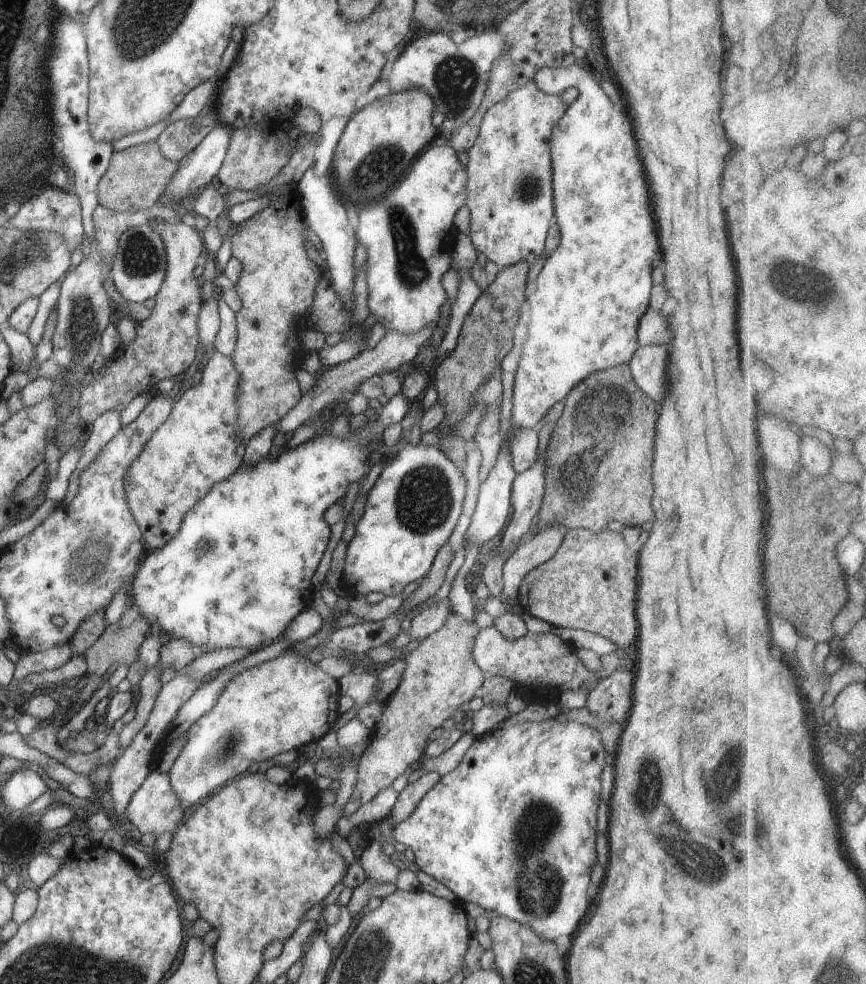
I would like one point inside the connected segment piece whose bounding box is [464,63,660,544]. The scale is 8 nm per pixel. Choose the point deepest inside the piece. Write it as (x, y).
(592, 291)

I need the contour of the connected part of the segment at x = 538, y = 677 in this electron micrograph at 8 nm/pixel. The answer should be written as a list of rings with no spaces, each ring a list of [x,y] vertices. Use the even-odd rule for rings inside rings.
[[[494,625],[484,629],[480,629],[473,646],[473,655],[476,664],[483,670],[485,674],[498,675],[510,679],[516,689],[520,690],[525,696],[530,696],[532,701],[540,704],[554,701],[557,695],[567,690],[583,690],[593,691],[602,679],[610,676],[618,669],[634,672],[634,657],[632,651],[625,649],[616,649],[601,657],[601,669],[596,672],[590,670],[577,655],[575,648],[570,643],[563,641],[556,634],[552,633],[531,633],[528,631],[524,636],[518,640],[506,638]]]

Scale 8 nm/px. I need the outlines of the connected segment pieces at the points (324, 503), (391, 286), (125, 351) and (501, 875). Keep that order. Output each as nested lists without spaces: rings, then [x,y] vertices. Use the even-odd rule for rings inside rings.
[[[386,410],[382,414],[382,420],[368,423],[364,427],[357,429],[355,432],[350,430],[346,438],[336,438],[331,434],[330,426],[322,435],[308,442],[296,445],[294,448],[283,446],[282,453],[276,458],[269,457],[269,454],[262,461],[253,467],[242,463],[235,473],[228,476],[227,479],[217,482],[208,494],[204,495],[183,518],[178,532],[171,541],[158,550],[150,551],[143,558],[139,565],[137,573],[132,578],[128,587],[129,602],[140,611],[140,614],[149,622],[149,624],[158,624],[162,633],[169,635],[172,639],[187,640],[194,647],[202,647],[208,651],[218,649],[246,649],[250,653],[259,651],[273,642],[280,640],[286,632],[287,626],[306,608],[304,592],[302,589],[310,586],[311,578],[320,564],[322,554],[326,552],[326,546],[330,540],[330,525],[325,521],[324,513],[326,509],[340,500],[340,497],[346,494],[351,482],[358,482],[366,478],[370,468],[376,461],[374,450],[376,446],[373,442],[381,437],[386,426],[390,426],[398,416]]]
[[[431,144],[414,159],[406,175],[382,196],[380,202],[358,208],[359,224],[355,233],[358,244],[364,245],[367,250],[367,305],[371,314],[378,319],[378,324],[388,333],[417,333],[424,327],[436,325],[440,320],[442,306],[447,299],[440,280],[453,267],[458,230],[452,220],[454,214],[466,204],[467,180],[467,168],[458,161],[457,152],[449,144]]]
[[[183,221],[171,225],[164,223],[161,239],[165,246],[167,265],[164,280],[161,282],[162,286],[154,297],[156,301],[154,308],[148,318],[137,322],[135,339],[127,345],[122,344],[107,360],[107,365],[96,371],[91,381],[81,390],[78,400],[78,416],[81,422],[86,421],[91,424],[105,412],[122,412],[136,398],[136,395],[144,393],[151,387],[156,387],[161,380],[169,379],[187,370],[196,360],[196,350],[200,343],[198,317],[203,300],[200,297],[201,286],[192,272],[198,264],[200,252],[204,250],[204,243],[195,228],[186,225]]]
[[[560,716],[560,722],[546,719],[540,722],[519,722],[514,726],[504,727],[502,730],[488,732],[476,738],[465,752],[460,764],[450,774],[444,775],[429,790],[425,797],[418,803],[416,810],[394,829],[393,838],[382,845],[383,851],[389,855],[395,843],[402,843],[412,849],[415,854],[415,862],[420,870],[440,884],[444,884],[454,892],[455,896],[463,902],[474,902],[486,910],[498,912],[500,917],[511,918],[519,923],[532,927],[532,930],[542,938],[555,941],[562,935],[570,935],[574,938],[576,930],[582,925],[582,920],[588,906],[592,904],[588,898],[588,887],[591,881],[591,872],[597,862],[596,858],[596,812],[600,806],[600,774],[606,765],[607,750],[601,741],[601,734],[578,721],[564,720]]]

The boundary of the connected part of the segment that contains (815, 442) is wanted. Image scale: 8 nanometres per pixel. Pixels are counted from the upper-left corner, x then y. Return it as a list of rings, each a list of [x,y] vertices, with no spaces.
[[[806,435],[801,441],[803,464],[812,474],[826,476],[833,470],[833,450],[822,439]]]

